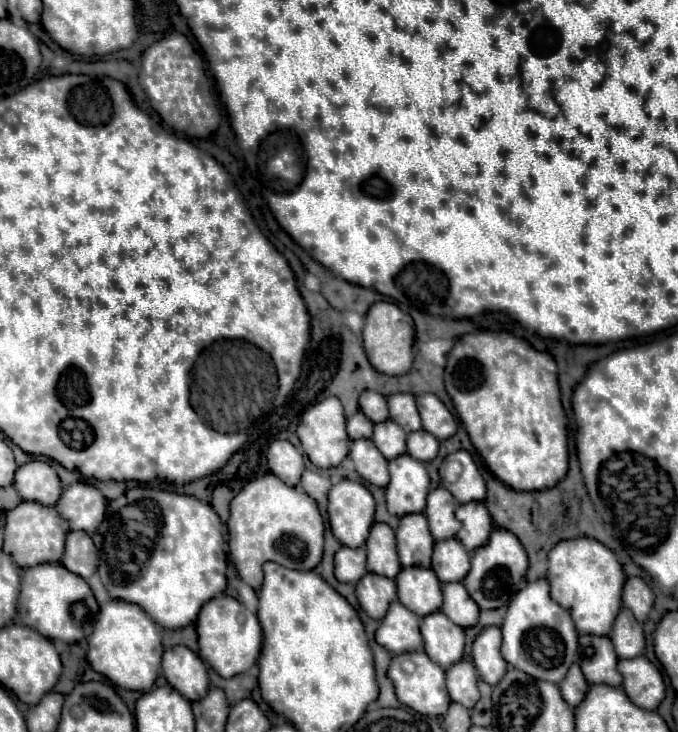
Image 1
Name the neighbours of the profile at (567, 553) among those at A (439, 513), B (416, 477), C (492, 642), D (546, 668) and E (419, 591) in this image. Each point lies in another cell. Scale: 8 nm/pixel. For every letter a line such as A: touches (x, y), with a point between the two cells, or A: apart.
A: apart
B: apart
C: apart
D: touches (561, 605)
E: apart

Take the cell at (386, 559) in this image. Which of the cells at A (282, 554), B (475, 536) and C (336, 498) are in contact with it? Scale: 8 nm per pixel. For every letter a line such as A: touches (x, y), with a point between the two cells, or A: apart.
A: apart
B: apart
C: touches (368, 534)

